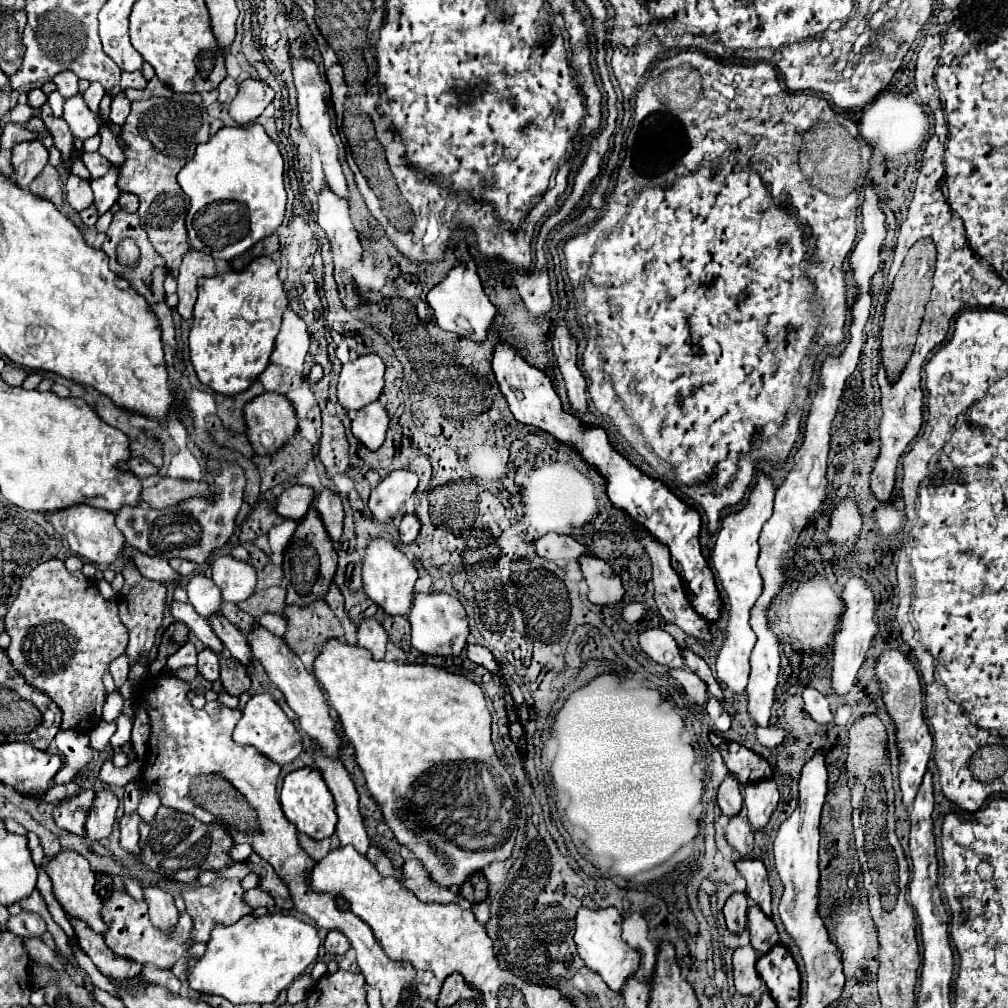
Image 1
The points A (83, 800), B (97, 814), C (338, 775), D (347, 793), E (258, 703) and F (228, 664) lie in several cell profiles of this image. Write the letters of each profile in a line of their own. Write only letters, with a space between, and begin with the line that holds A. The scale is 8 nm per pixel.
A
B
C D
E
F

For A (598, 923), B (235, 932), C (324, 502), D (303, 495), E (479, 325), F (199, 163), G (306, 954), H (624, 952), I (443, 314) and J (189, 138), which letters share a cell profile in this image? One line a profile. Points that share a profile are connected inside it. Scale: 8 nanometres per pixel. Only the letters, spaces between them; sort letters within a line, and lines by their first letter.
A H
B G
C
D
E I
F
J

